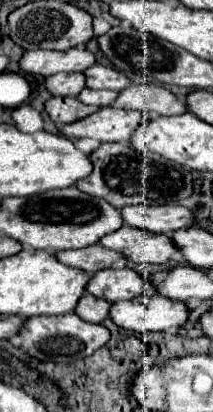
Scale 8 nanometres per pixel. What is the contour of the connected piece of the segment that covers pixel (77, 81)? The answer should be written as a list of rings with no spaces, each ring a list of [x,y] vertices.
[[[59,72],[45,80],[45,86],[55,96],[79,96],[79,92],[85,88],[85,74],[73,72]]]

